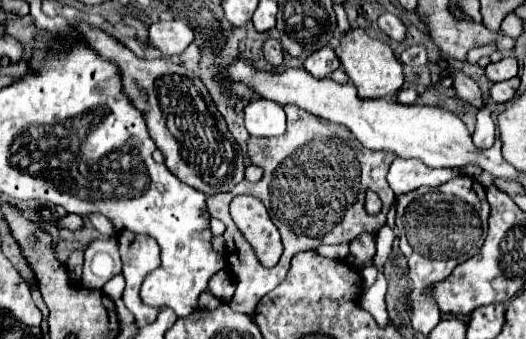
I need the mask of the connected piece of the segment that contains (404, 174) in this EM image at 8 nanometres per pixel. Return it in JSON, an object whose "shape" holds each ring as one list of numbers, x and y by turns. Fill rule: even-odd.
{"shape":[[394,159,388,171,388,183,395,197,406,195,418,187,438,187,458,175,462,169,432,169,420,159]]}

